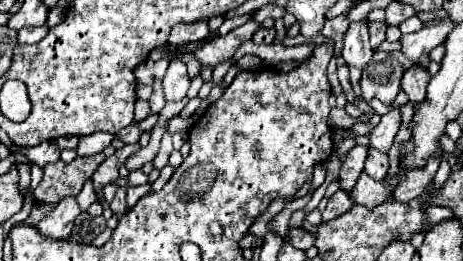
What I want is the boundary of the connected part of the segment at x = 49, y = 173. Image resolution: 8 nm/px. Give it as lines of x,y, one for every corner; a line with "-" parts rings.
100,152
88,158
76,158
70,164
64,164
62,160
48,164
42,182
34,189
36,202
53,203
53,194
78,194
104,158
106,156

